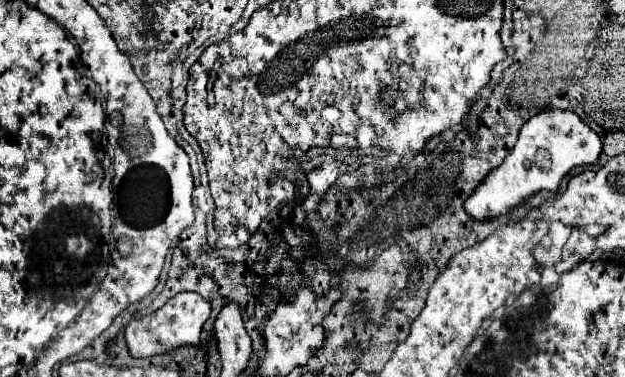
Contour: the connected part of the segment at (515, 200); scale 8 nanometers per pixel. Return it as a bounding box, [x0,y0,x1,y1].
[466,110,602,218]

